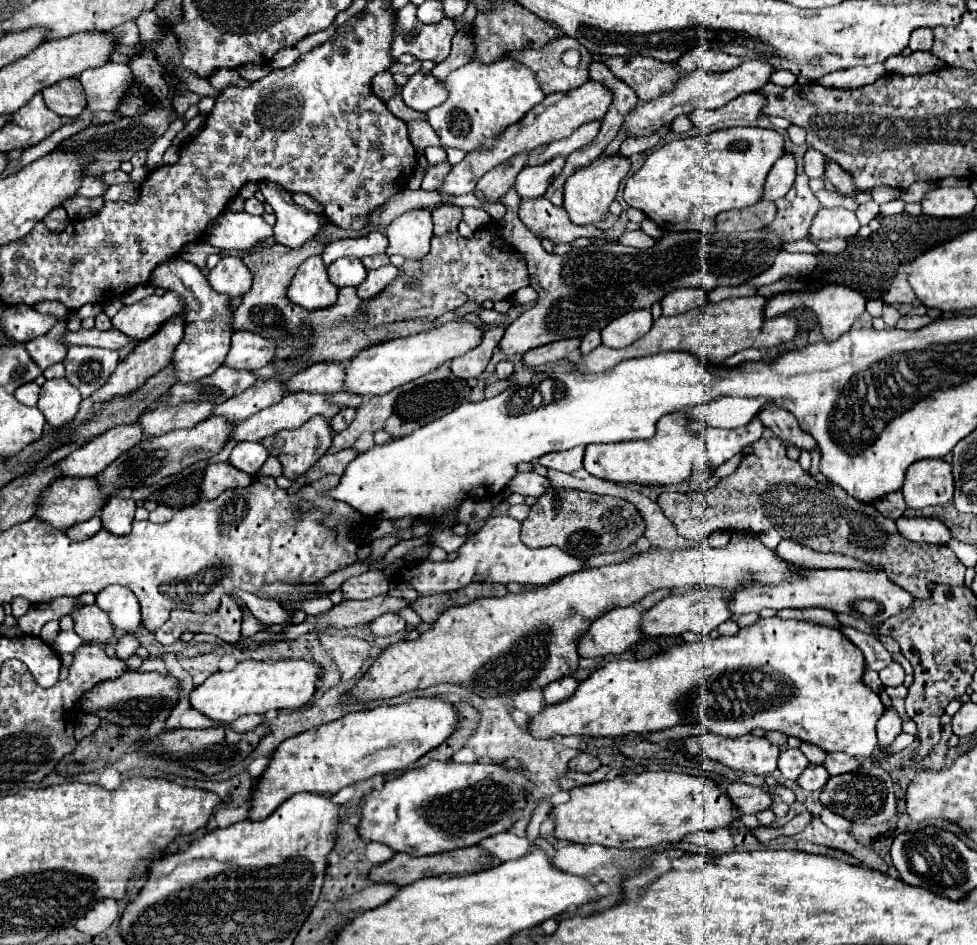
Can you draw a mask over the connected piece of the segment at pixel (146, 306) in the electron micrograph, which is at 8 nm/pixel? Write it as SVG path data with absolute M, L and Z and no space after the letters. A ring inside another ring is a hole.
M166 292L164 296L154 294L136 304L122 306L112 318L112 324L136 340L146 340L176 314L182 314L180 298L174 292Z

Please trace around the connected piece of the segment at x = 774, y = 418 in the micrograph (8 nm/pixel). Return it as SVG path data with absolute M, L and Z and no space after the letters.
M766 406L758 418L762 420L762 424L766 428L770 428L774 432L776 438L780 438L784 444L792 444L792 446L798 446L800 450L806 450L806 452L812 452L816 450L816 440L806 434L798 422L794 420L794 416L790 412L786 412L784 408L778 408L778 406Z

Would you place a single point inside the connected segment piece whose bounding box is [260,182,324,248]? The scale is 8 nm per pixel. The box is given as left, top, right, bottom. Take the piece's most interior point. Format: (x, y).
(294, 225)

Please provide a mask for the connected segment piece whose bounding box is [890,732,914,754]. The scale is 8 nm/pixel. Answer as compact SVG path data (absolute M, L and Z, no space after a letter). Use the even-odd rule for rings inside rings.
M902 732L902 734L892 742L892 746L890 746L890 754L894 754L894 752L900 752L900 750L908 748L912 742L914 742L914 736L912 736L912 734L904 734L904 732Z

